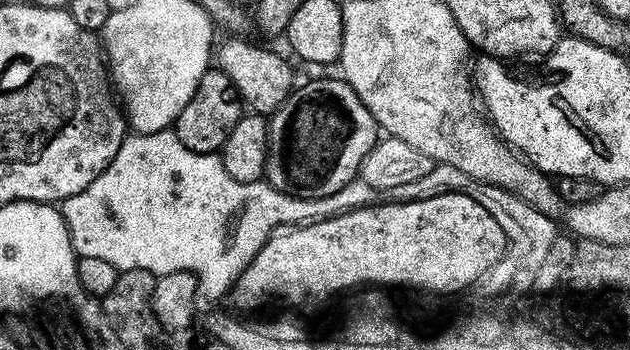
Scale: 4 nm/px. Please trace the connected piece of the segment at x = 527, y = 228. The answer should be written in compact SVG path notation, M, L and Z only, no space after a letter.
M436 164L433 172L421 176L421 180L413 180L413 184L401 184L401 188L393 188L389 191L389 194L396 202L414 202L421 198L432 198L438 194L448 192L467 194L471 199L476 199L504 228L510 228L514 235L524 239L527 232L529 234L533 234L533 232L539 232L539 234L545 232L547 234L547 230L557 230L556 223L551 218L537 212L531 205L525 204L517 195L510 193L508 190L500 190L495 185L485 185L475 181L469 176L465 176L465 172L461 172L458 168L452 166Z

